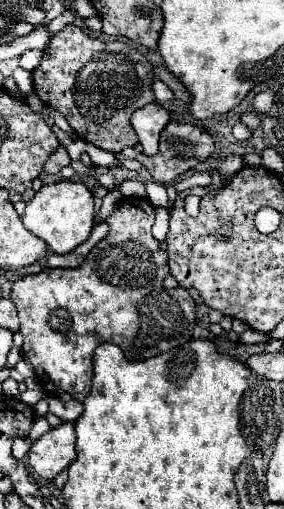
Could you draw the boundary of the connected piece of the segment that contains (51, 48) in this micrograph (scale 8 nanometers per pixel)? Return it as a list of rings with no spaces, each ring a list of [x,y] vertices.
[[[66,24],[64,30],[54,34],[48,42],[44,58],[32,72],[32,78],[40,100],[60,110],[80,140],[114,154],[138,144],[130,116],[134,110],[154,102],[154,74],[152,64],[132,44],[90,38],[76,24]]]

